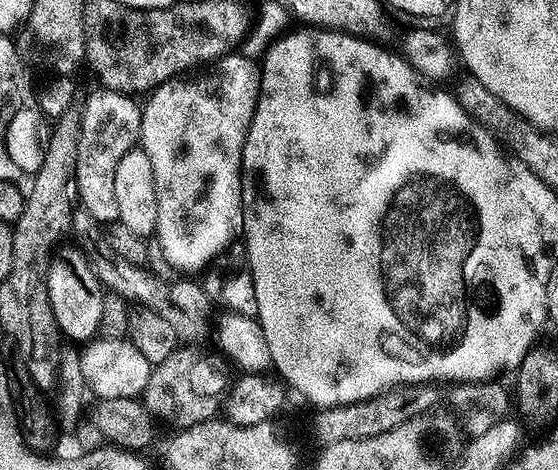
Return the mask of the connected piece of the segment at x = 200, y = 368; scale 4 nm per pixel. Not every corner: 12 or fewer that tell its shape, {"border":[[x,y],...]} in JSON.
{"border":[[175,346],[150,363],[139,403],[186,432],[206,423],[227,373]]}

